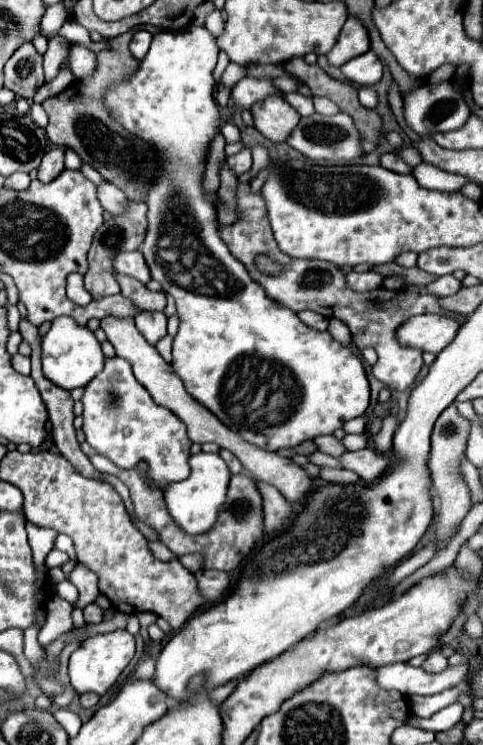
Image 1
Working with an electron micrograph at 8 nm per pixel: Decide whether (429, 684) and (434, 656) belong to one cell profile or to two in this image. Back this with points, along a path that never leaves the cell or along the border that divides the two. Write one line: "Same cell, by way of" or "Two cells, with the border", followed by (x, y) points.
Two cells, with the border (422, 667), (427, 673), (439, 674), (445, 671), (445, 669), (447, 669), (448, 666)

